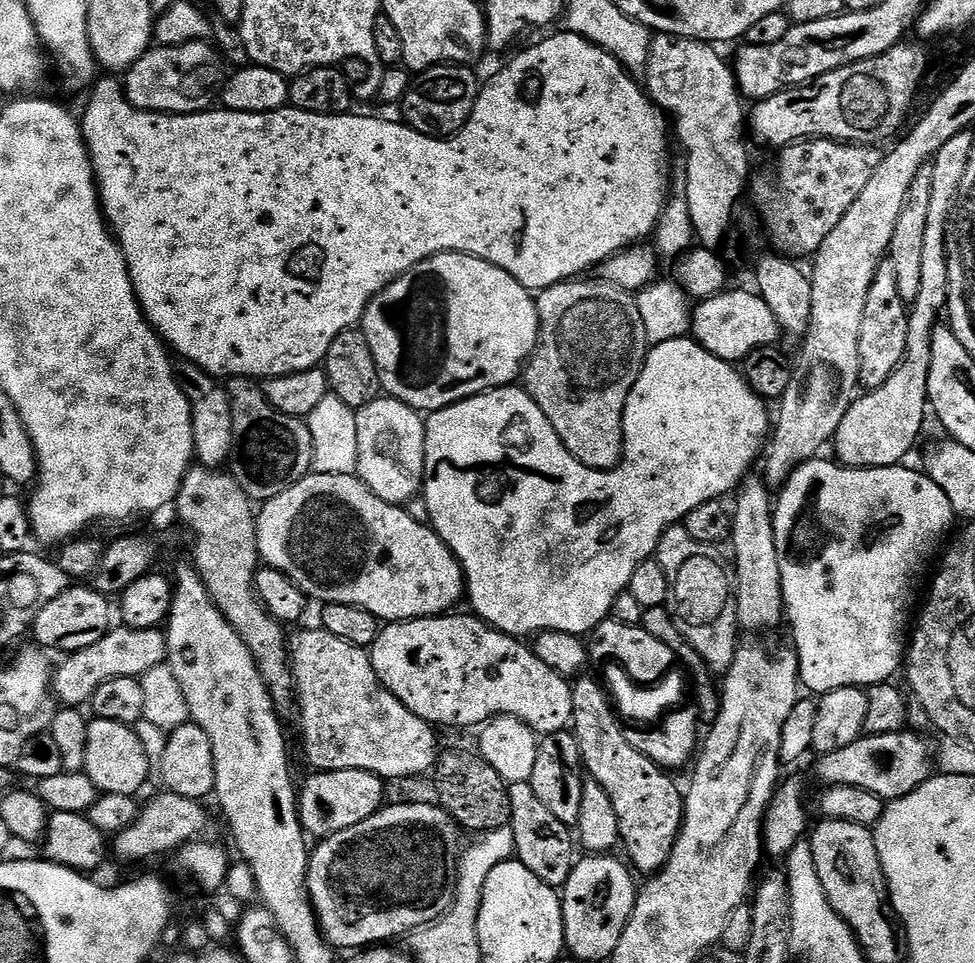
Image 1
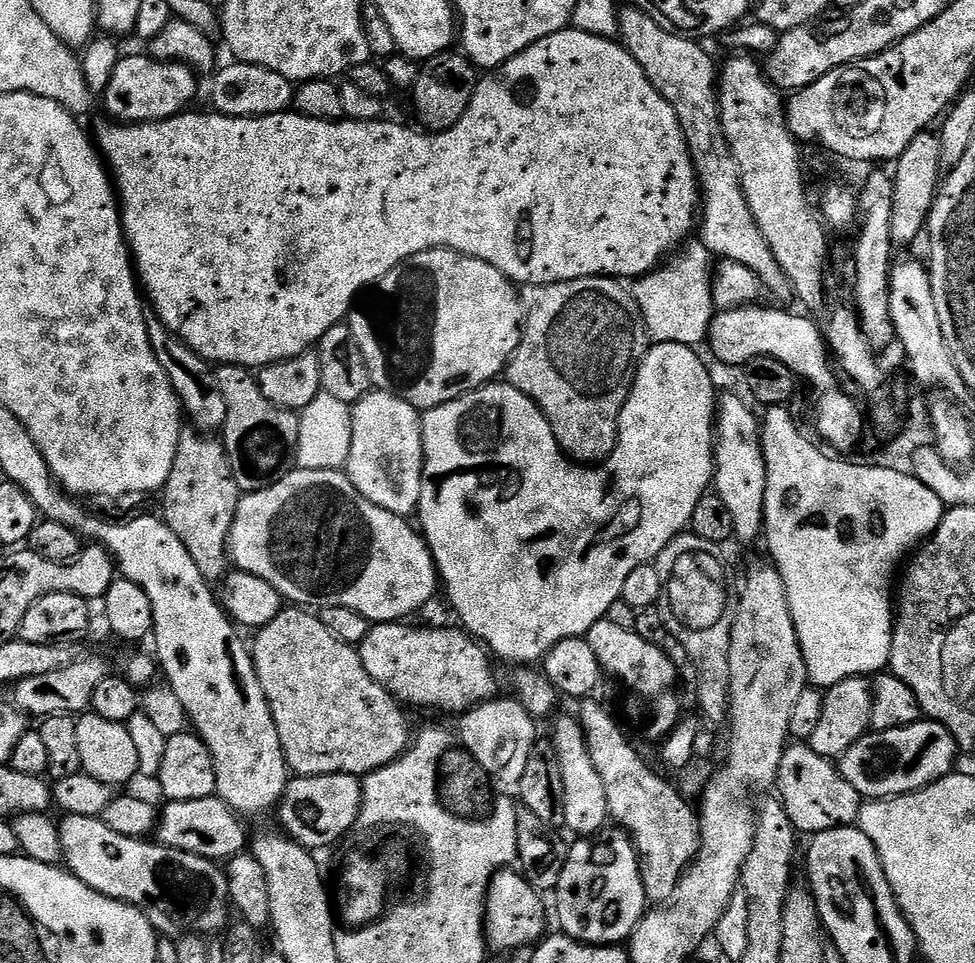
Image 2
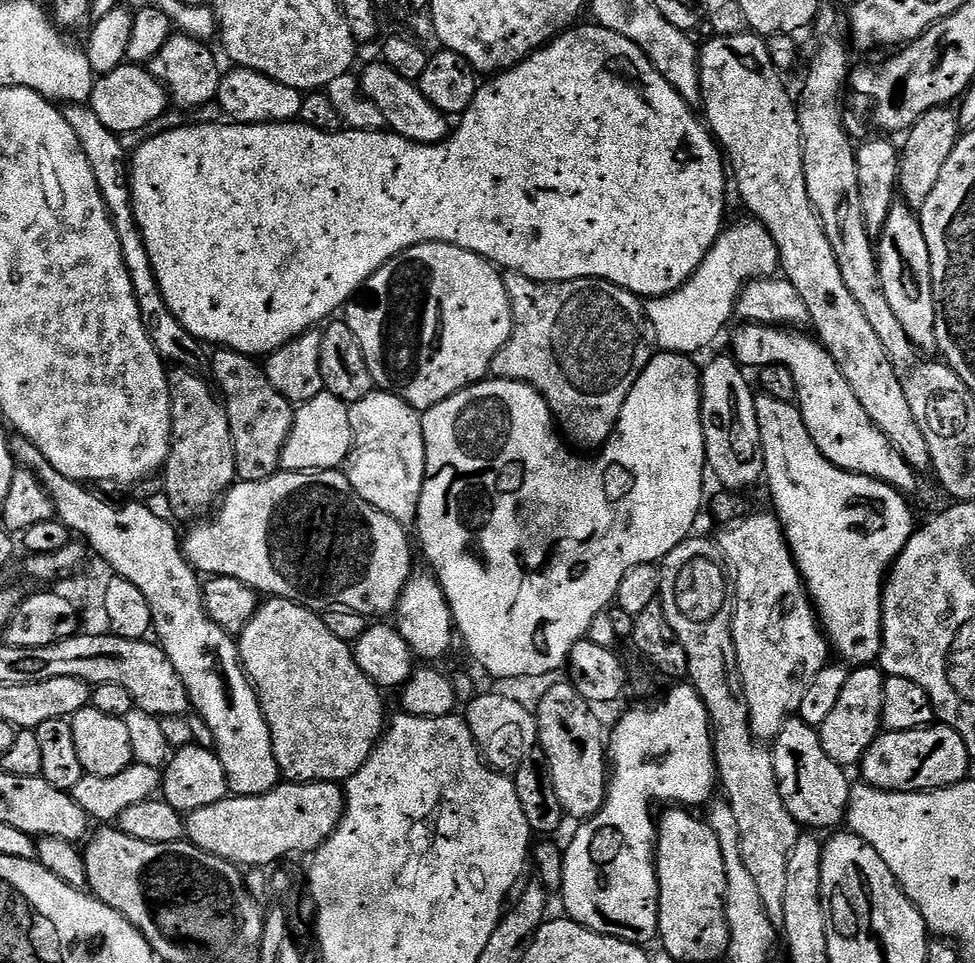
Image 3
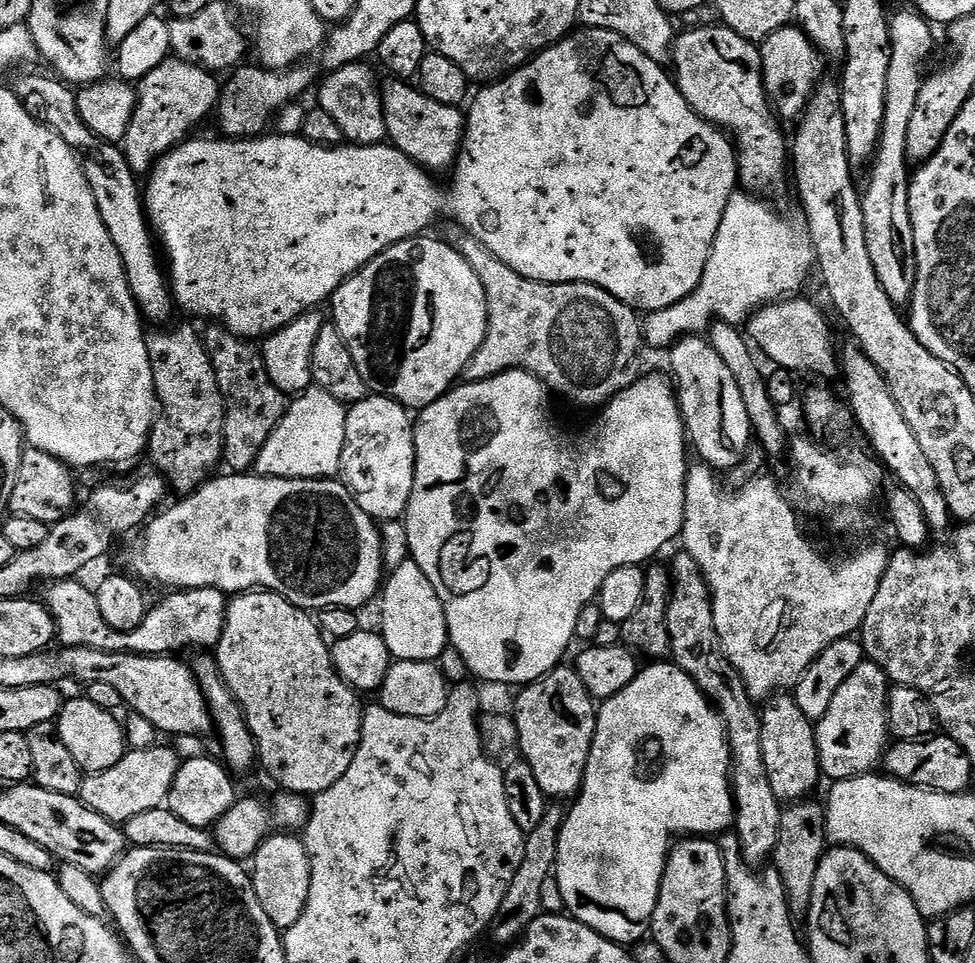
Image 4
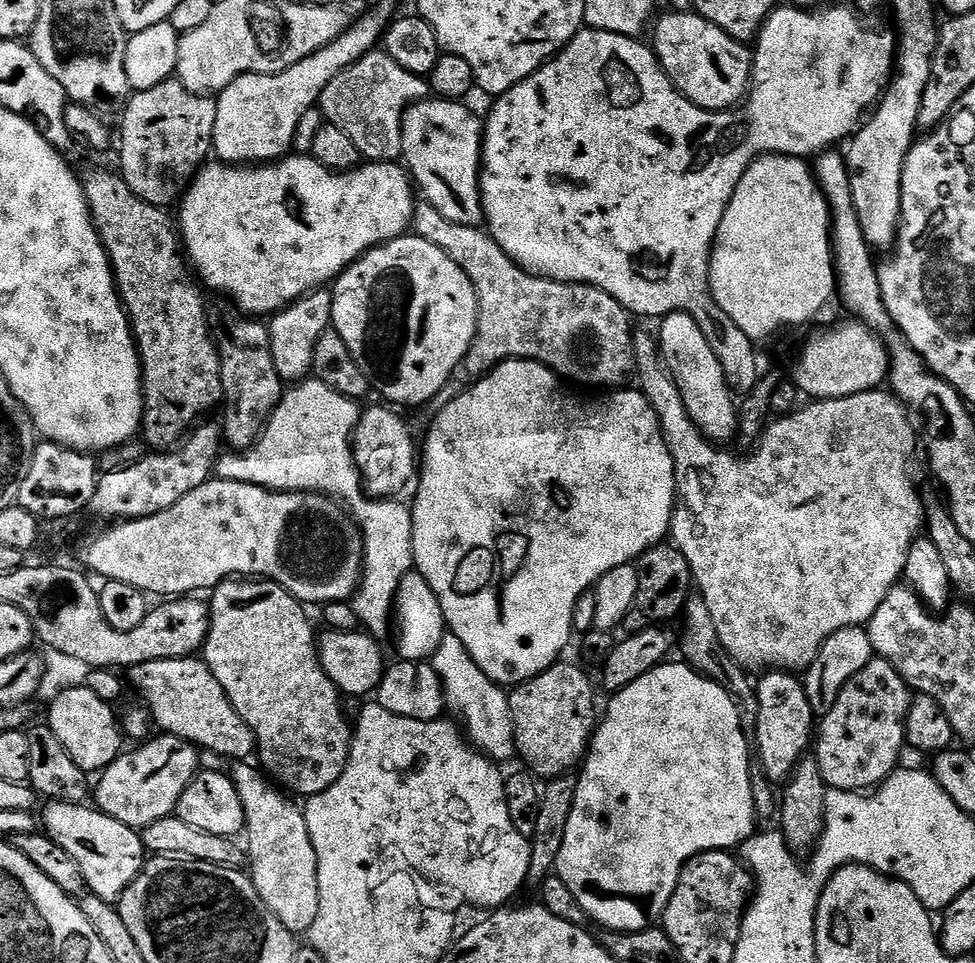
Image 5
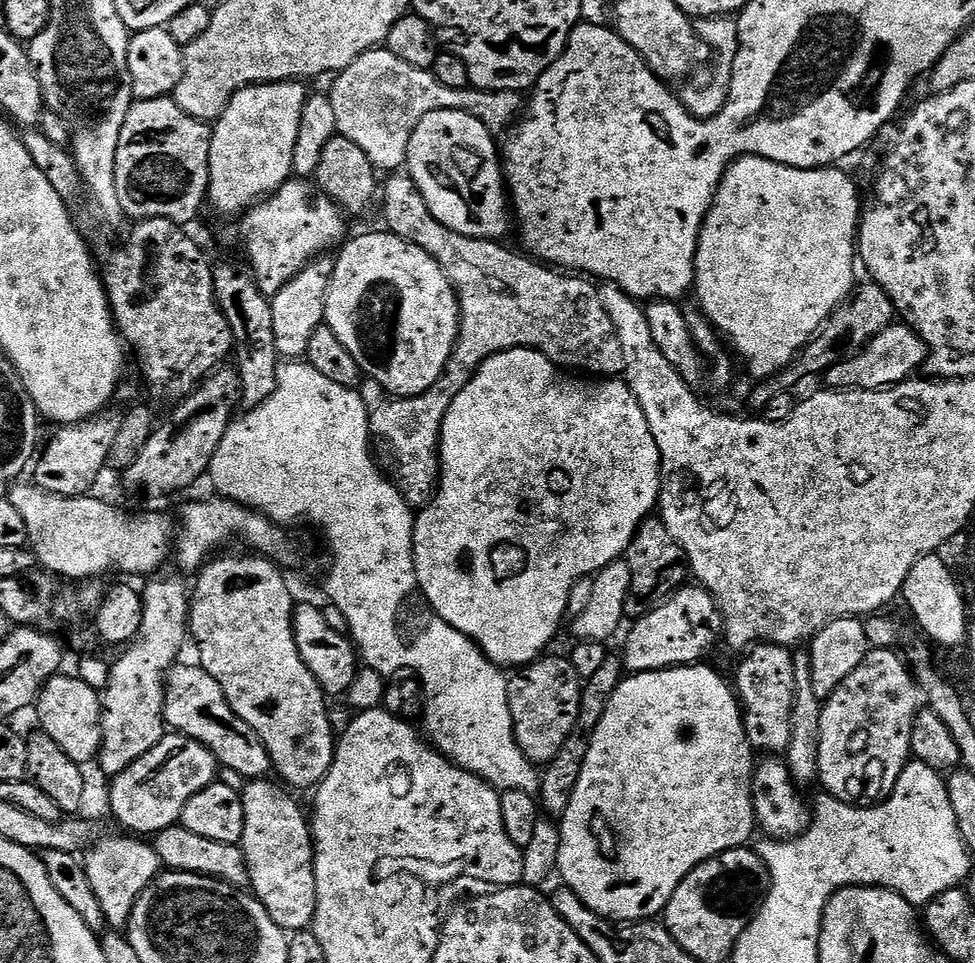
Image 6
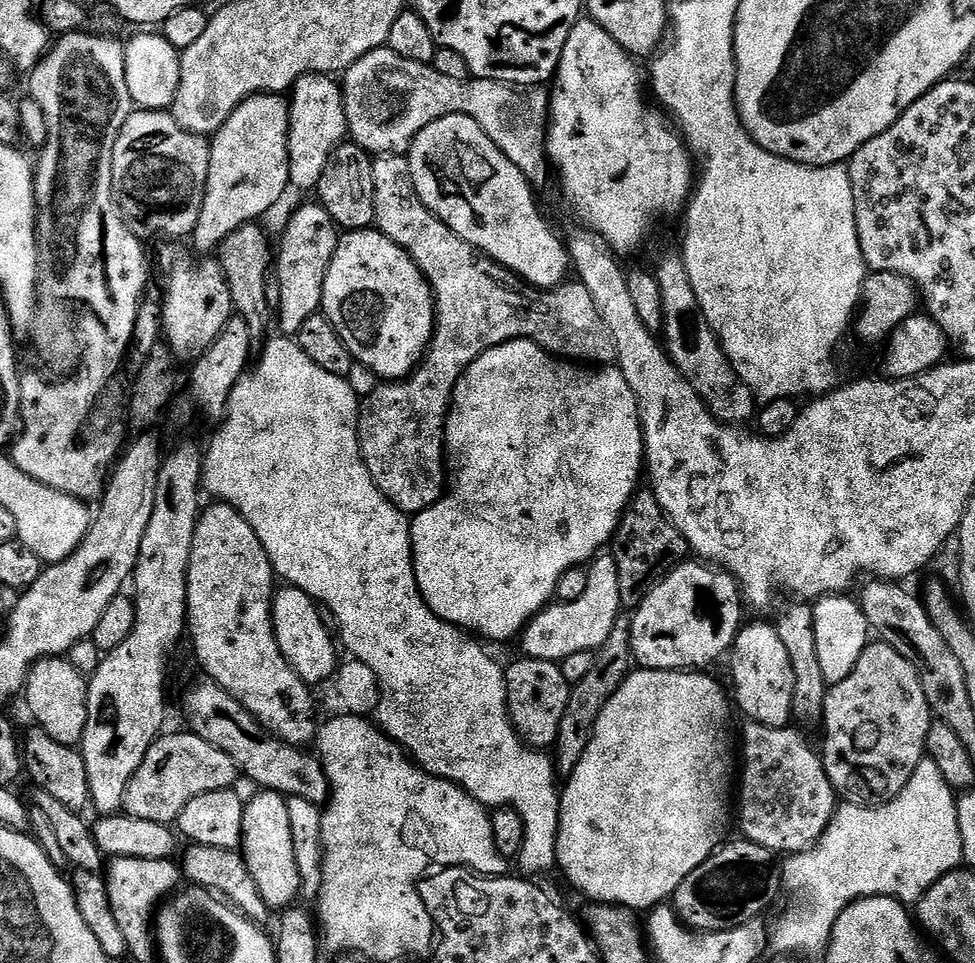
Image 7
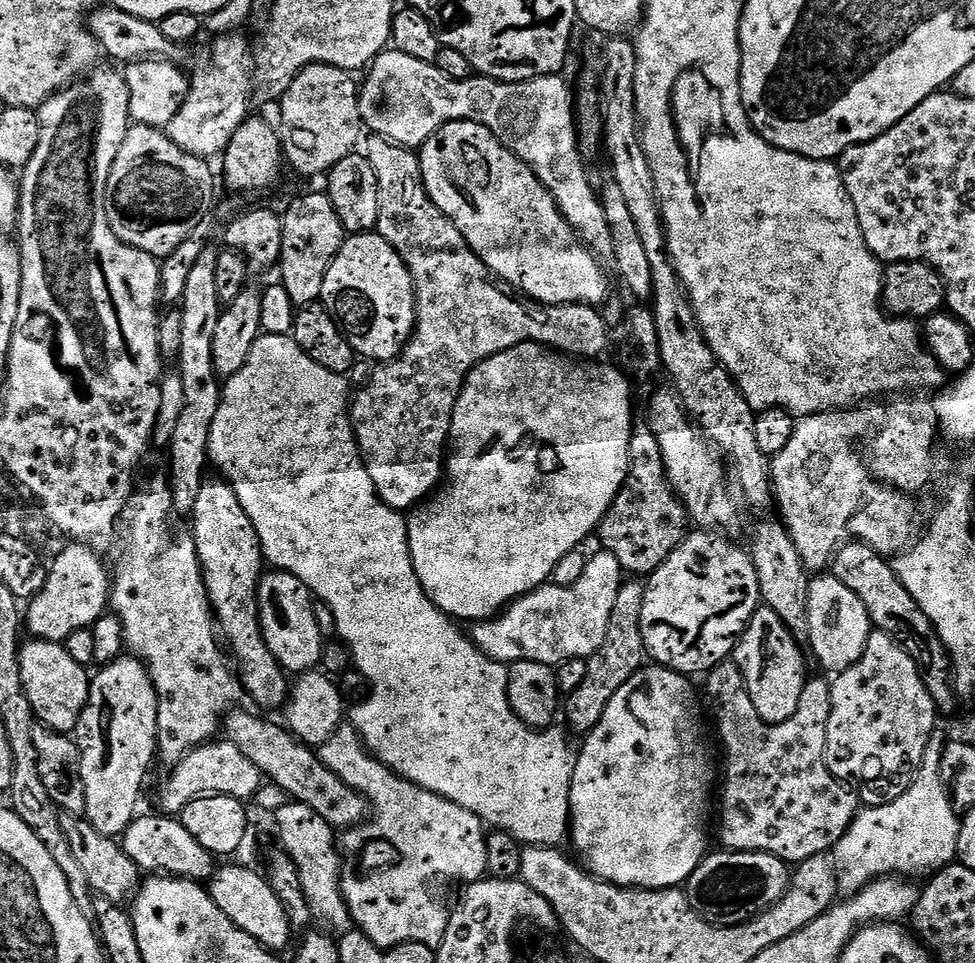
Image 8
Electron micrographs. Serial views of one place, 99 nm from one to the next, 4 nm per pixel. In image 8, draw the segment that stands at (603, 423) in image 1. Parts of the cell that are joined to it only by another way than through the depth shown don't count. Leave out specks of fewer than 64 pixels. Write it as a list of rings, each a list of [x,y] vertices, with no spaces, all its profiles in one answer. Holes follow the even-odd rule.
[[[369,135],[367,140],[362,155],[370,162],[378,178],[375,231],[390,242],[410,270],[412,285],[416,288],[416,328],[408,339],[408,345],[395,360],[373,367],[376,369],[365,382],[364,389],[351,397],[350,415],[356,445],[380,501],[398,512],[407,513],[427,501],[445,475],[452,411],[468,372],[474,370],[474,366],[519,344],[543,344],[563,355],[592,362],[603,357],[600,355],[607,350],[610,326],[604,321],[599,307],[590,304],[538,304],[497,280],[468,247],[460,228],[454,226],[454,222],[450,222],[450,218],[446,218],[446,214],[442,214],[429,198],[424,188],[419,155],[413,149],[391,144],[381,136]]]

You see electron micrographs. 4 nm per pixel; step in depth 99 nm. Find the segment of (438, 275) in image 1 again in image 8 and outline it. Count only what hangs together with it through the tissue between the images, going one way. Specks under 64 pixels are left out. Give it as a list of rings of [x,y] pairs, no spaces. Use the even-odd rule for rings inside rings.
[[[375,231],[352,234],[345,239],[334,262],[330,262],[330,270],[326,270],[326,282],[322,286],[320,300],[357,357],[376,360],[372,362],[395,360],[408,345],[408,339],[416,328],[416,288],[412,285],[410,270],[390,242],[386,242],[386,238]]]

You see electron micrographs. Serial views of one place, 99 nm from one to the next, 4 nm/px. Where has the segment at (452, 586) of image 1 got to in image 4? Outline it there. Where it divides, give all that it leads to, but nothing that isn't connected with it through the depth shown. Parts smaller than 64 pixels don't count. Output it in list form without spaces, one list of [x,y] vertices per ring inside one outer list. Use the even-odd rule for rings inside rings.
[[[255,474],[227,475],[217,475],[215,478],[209,479],[207,484],[203,484],[196,491],[177,499],[178,502],[173,508],[165,507],[163,511],[153,515],[147,521],[146,527],[135,537],[137,540],[124,552],[124,564],[129,568],[127,571],[137,581],[145,582],[144,580],[149,580],[152,584],[165,584],[165,589],[168,590],[218,588],[225,594],[239,594],[253,590],[276,592],[280,596],[285,596],[294,606],[305,610],[319,610],[321,608],[351,608],[353,610],[360,610],[363,604],[370,603],[372,599],[375,601],[381,595],[382,585],[386,579],[382,528],[377,521],[372,519],[370,514],[366,514],[366,511],[362,510],[361,506],[358,506],[358,502],[355,501],[347,485],[336,478],[329,478],[327,480],[295,480],[294,478],[257,476]]]

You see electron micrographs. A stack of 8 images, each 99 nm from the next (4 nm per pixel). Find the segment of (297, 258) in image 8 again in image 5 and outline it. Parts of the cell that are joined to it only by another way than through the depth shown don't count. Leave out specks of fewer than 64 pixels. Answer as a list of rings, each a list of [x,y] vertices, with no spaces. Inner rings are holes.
[[[317,290],[294,300],[267,321],[270,334],[270,354],[274,360],[274,370],[285,382],[299,382],[312,376],[314,346],[318,338],[329,331],[332,322],[332,294],[328,290]]]

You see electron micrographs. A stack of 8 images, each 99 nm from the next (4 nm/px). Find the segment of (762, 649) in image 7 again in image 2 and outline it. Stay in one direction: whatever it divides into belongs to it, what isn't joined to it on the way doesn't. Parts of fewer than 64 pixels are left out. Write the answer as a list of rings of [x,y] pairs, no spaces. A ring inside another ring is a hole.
[[[792,742],[785,747],[774,788],[780,791],[778,799],[797,833],[815,834],[847,828],[859,821],[862,797],[858,790],[846,782],[839,767],[829,757],[815,752],[811,743]]]

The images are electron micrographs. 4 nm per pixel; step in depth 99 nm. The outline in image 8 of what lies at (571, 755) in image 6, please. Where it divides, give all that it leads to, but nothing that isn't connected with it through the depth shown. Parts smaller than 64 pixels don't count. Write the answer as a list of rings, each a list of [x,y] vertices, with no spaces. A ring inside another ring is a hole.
[[[636,580],[621,583],[618,597],[610,612],[609,625],[606,628],[606,638],[602,646],[590,657],[587,657],[586,675],[582,678],[577,690],[567,693],[562,708],[566,716],[565,725],[571,735],[582,738],[592,732],[594,726],[605,713],[614,694],[640,671],[646,660],[644,643],[641,634],[642,603],[645,602],[645,585]]]

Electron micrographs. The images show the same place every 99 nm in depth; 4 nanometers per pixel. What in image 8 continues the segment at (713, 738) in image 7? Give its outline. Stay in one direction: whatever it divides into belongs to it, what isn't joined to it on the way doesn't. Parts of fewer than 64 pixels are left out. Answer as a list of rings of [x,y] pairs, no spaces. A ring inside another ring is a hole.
[[[644,666],[640,671],[633,674],[628,682],[620,690],[618,690],[611,698],[609,705],[605,708],[605,713],[602,714],[601,720],[596,726],[594,726],[591,733],[583,737],[582,743],[579,745],[578,755],[576,757],[576,765],[574,766],[574,778],[572,779],[572,785],[570,786],[570,802],[568,803],[568,819],[570,821],[570,844],[576,847],[575,855],[578,857],[579,863],[582,865],[585,872],[589,876],[595,876],[598,880],[604,880],[608,884],[616,884],[620,888],[680,888],[687,885],[690,874],[694,874],[694,870],[703,862],[708,848],[708,807],[713,807],[714,804],[714,792],[712,796],[712,783],[717,783],[718,780],[718,768],[712,765],[712,752],[708,749],[708,744],[704,741],[704,728],[700,725],[700,704],[702,708],[702,700],[696,697],[696,692],[692,689],[692,684],[687,675],[683,672],[674,672],[670,668],[661,668],[659,666]]]

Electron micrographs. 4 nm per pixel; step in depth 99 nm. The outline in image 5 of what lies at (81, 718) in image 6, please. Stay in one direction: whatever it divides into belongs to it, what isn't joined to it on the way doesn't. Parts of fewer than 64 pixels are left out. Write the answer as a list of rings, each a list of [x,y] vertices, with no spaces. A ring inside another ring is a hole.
[[[81,687],[70,690],[63,690],[56,698],[47,705],[48,717],[46,723],[50,730],[66,746],[66,754],[74,758],[74,763],[82,771],[89,774],[99,774],[109,768],[120,756],[122,751],[122,728],[118,723],[118,716],[115,716],[113,705],[106,703],[94,690],[88,687]]]

